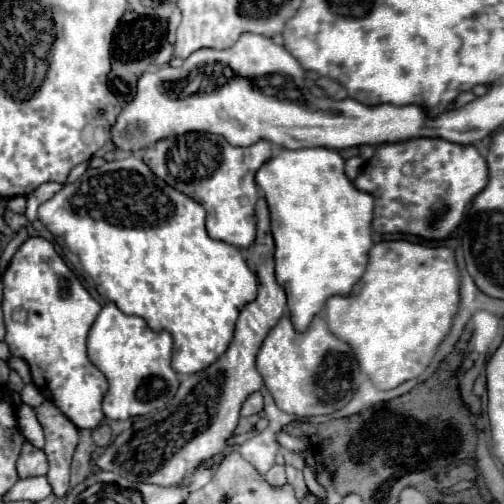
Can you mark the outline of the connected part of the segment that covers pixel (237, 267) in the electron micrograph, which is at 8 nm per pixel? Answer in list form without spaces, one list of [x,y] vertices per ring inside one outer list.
[[[124,158],[86,170],[80,180],[66,184],[38,208],[38,218],[52,232],[56,244],[90,280],[100,296],[112,300],[124,314],[140,316],[160,332],[168,330],[174,338],[172,368],[178,374],[192,374],[208,368],[224,350],[234,334],[240,308],[256,298],[256,276],[236,246],[212,240],[204,228],[204,208],[160,180],[144,160]]]

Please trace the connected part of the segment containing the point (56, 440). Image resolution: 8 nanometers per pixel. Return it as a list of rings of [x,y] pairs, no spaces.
[[[48,400],[36,408],[36,416],[46,436],[44,452],[50,462],[46,478],[52,484],[54,496],[64,498],[70,484],[70,462],[78,446],[78,428]]]

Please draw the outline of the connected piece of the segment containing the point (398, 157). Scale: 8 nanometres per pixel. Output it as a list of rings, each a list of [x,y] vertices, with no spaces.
[[[416,138],[404,144],[382,144],[378,152],[364,166],[362,174],[354,180],[356,188],[370,192],[376,200],[374,204],[374,222],[372,228],[380,234],[416,234],[426,240],[444,240],[448,238],[464,218],[466,206],[472,198],[486,186],[488,166],[486,160],[478,154],[474,146],[462,146],[446,142],[442,138]]]

